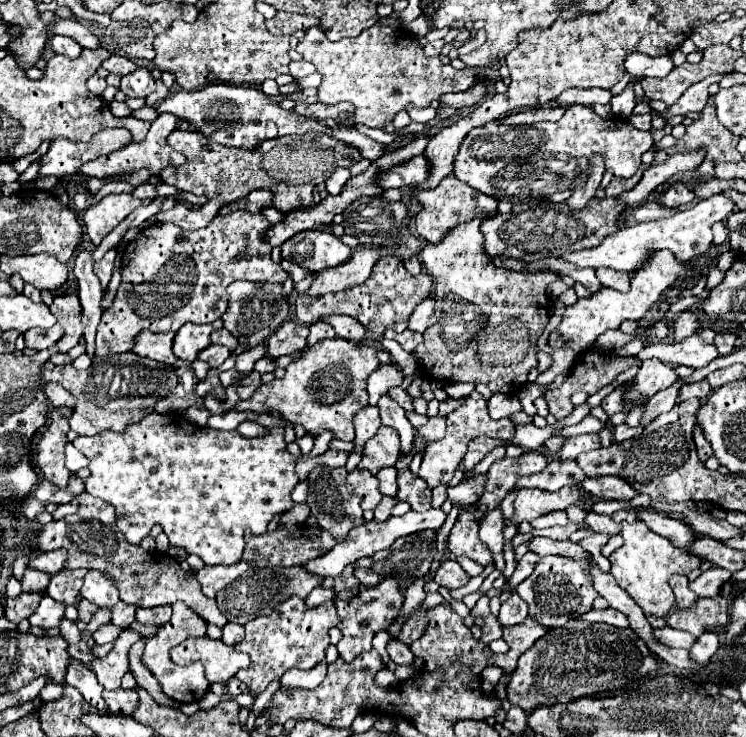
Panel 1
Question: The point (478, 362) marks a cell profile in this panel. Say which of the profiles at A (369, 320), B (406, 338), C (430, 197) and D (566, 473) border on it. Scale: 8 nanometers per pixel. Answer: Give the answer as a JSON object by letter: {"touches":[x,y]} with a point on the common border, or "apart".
{"A":{"touches":[431,280]},"B":{"touches":[419,344]},"C":{"touches":[454,228]},"D":"apart"}

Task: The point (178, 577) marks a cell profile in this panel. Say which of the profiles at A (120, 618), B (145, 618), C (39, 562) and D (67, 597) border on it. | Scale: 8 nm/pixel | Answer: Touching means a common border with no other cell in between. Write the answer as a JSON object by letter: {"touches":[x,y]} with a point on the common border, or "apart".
{"A":{"touches":[129,603]},"B":{"touches":[153,606]},"C":{"touches":[60,549]},"D":{"touches":[76,568]}}

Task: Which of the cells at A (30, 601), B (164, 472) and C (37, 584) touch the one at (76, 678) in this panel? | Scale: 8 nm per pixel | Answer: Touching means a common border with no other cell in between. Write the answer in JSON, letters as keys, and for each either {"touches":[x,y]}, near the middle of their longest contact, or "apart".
{"A":"apart","B":"apart","C":"apart"}

